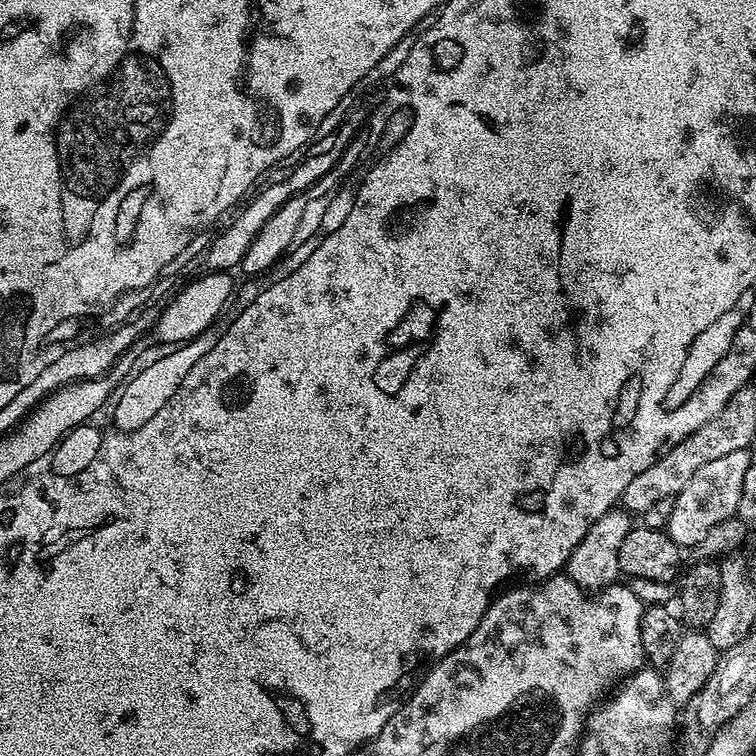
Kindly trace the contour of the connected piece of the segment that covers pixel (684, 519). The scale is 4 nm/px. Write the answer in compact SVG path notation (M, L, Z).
M748 448L734 450L722 458L714 458L714 462L706 462L698 474L671 501L672 512L669 514L666 531L668 537L681 549L695 549L704 536L722 522L733 519L740 511L742 486L749 466L754 463Z

